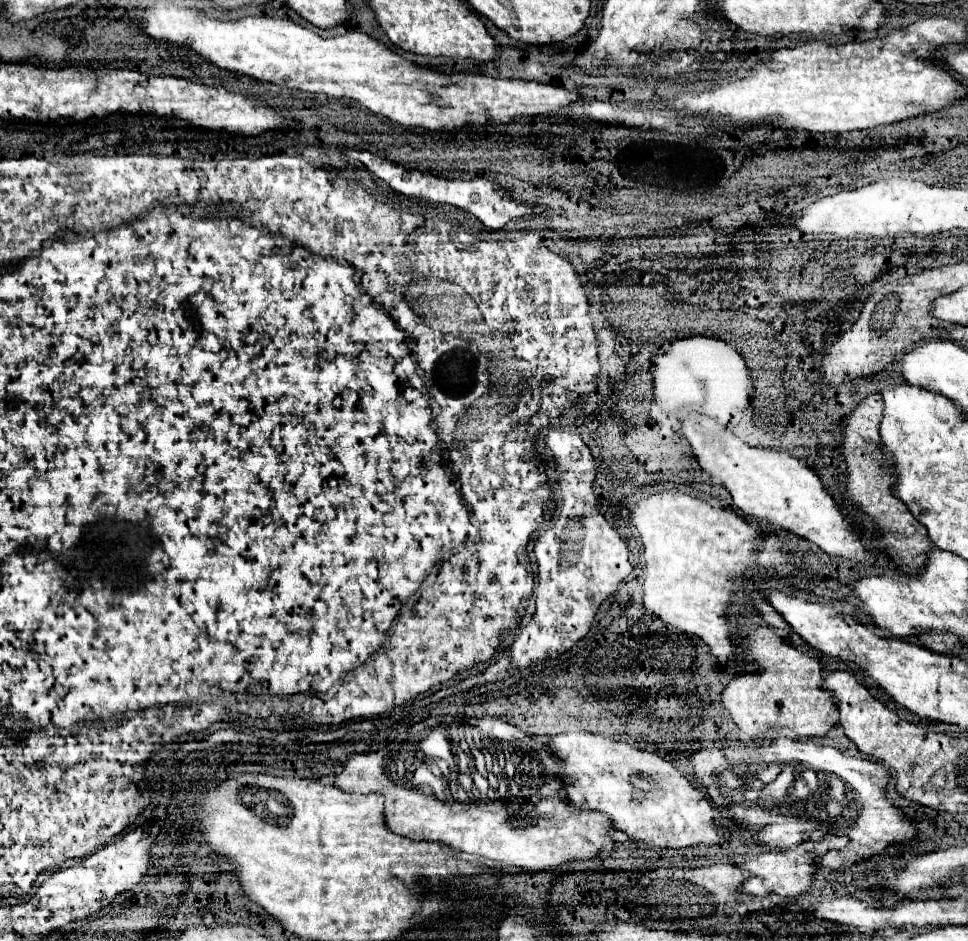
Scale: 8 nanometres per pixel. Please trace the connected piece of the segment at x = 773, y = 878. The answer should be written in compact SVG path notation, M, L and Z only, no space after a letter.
M825 834L821 842L813 842L813 840L805 840L799 846L787 848L785 852L761 852L755 854L751 860L741 862L739 868L745 868L751 872L751 876L739 886L741 892L751 894L751 896L767 896L767 894L779 894L783 898L791 898L797 896L801 892L805 892L811 886L811 874L813 874L813 864L815 858L831 848L841 848L841 838L837 836L829 836Z

